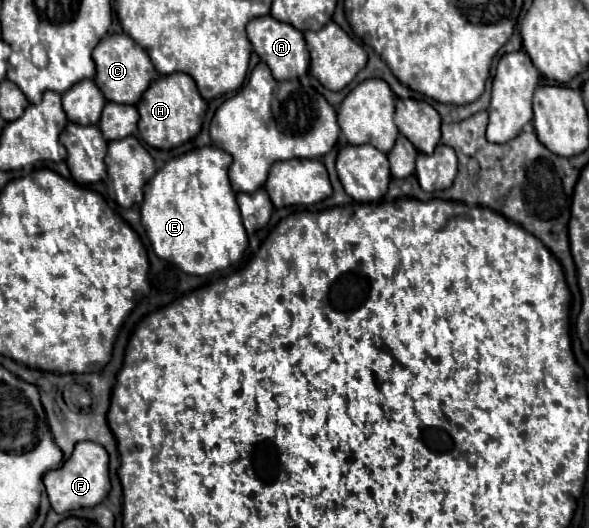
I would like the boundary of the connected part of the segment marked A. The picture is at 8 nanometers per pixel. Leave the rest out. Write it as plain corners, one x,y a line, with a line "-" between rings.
260,16
260,18
250,20
246,30
248,30
248,40
250,40
254,52
260,56
262,62
268,64
274,78
278,78
278,80
294,80
294,78
300,78
300,76
304,76
308,72
310,52
306,48
302,32
298,32
294,26
278,22
272,16

